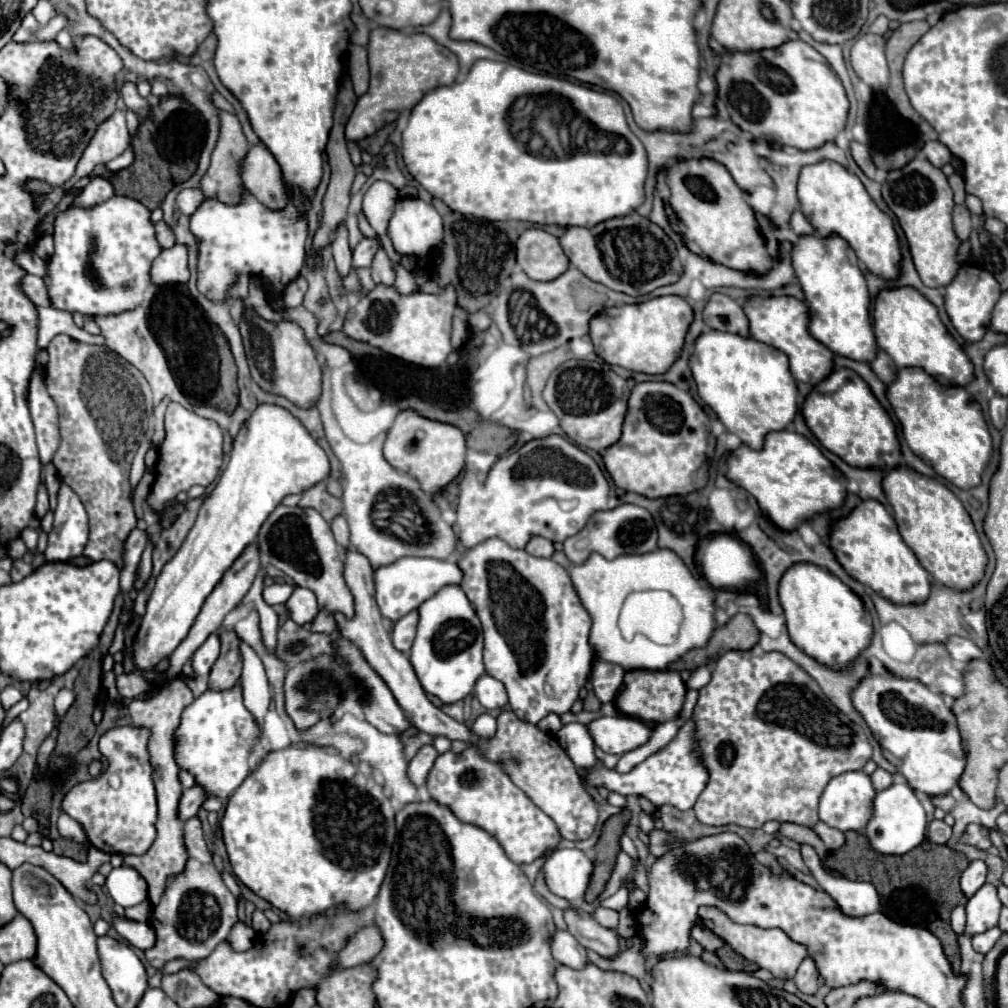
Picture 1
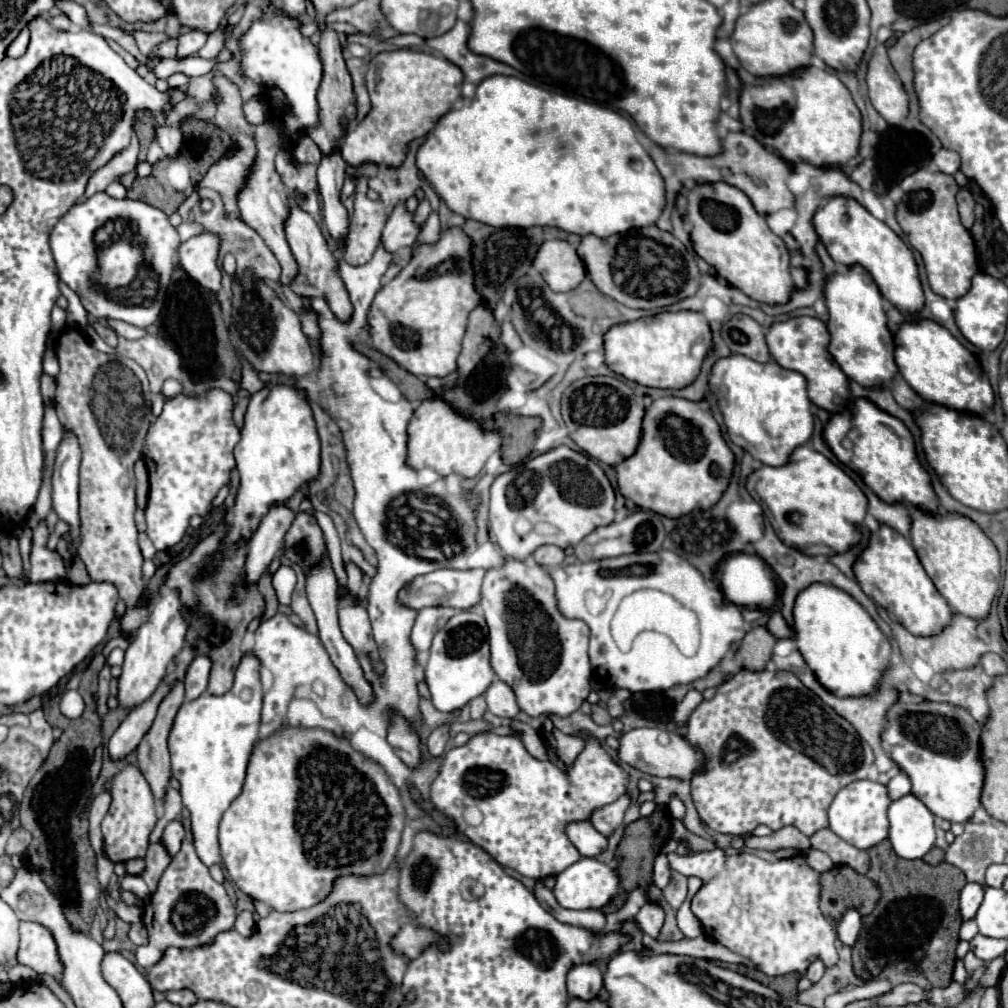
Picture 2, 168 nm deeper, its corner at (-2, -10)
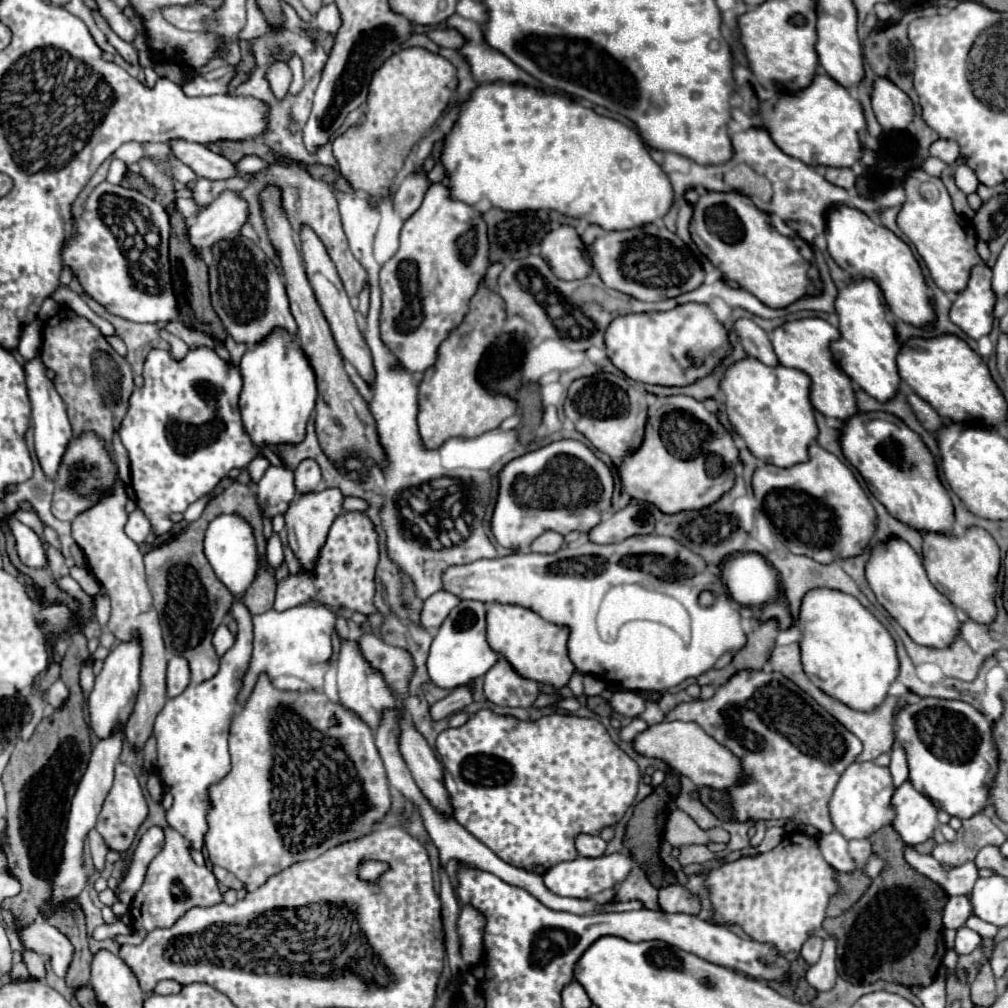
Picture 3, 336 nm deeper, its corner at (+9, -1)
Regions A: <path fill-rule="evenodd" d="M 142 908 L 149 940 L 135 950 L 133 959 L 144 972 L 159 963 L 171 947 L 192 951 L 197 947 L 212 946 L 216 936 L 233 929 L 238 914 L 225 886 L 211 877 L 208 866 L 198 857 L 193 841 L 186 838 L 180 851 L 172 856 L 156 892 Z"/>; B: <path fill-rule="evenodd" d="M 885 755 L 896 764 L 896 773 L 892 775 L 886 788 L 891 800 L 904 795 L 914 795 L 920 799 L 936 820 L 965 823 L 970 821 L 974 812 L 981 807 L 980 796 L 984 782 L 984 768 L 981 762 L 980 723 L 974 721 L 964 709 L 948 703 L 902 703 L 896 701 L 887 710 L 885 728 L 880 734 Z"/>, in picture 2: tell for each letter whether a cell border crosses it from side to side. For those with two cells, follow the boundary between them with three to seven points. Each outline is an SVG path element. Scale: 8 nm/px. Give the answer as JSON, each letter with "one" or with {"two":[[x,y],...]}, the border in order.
{"A":"one","B":{"two":[[898,770],[900,769],[907,776],[911,793]]}}

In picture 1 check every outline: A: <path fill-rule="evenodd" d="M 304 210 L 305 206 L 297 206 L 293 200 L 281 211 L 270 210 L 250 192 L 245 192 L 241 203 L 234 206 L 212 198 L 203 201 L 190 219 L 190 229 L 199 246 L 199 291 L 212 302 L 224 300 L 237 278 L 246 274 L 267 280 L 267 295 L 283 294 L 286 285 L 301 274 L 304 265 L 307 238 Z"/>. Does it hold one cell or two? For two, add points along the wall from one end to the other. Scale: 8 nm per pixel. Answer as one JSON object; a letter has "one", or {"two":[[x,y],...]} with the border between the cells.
{"A":"one"}

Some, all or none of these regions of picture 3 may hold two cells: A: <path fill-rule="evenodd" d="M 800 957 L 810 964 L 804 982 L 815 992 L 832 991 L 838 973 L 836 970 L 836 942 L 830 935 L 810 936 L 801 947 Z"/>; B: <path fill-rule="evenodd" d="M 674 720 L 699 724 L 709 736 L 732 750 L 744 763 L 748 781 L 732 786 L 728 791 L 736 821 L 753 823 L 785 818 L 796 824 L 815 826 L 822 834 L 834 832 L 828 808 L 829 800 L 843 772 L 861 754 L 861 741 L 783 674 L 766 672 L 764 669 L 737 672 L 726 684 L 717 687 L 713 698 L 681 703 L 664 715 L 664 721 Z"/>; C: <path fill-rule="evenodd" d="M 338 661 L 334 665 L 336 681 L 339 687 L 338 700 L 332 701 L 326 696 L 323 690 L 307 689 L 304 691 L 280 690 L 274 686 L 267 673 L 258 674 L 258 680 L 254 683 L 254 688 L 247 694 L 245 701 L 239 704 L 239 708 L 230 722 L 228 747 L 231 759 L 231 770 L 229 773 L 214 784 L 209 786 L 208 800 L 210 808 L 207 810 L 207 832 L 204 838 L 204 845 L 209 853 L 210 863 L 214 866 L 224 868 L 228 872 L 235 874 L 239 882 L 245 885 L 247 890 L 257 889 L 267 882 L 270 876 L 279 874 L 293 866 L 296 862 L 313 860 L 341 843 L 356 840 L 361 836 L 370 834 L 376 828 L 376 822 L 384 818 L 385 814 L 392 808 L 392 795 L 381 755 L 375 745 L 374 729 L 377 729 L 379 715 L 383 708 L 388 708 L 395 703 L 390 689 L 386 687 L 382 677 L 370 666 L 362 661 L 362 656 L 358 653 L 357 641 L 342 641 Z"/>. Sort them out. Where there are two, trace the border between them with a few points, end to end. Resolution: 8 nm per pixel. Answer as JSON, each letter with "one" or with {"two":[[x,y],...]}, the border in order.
{"A":{"two":[[823,937],[820,956],[816,962],[810,965]]},"B":"one","C":{"two":[[337,700],[354,711],[373,729]]}}

